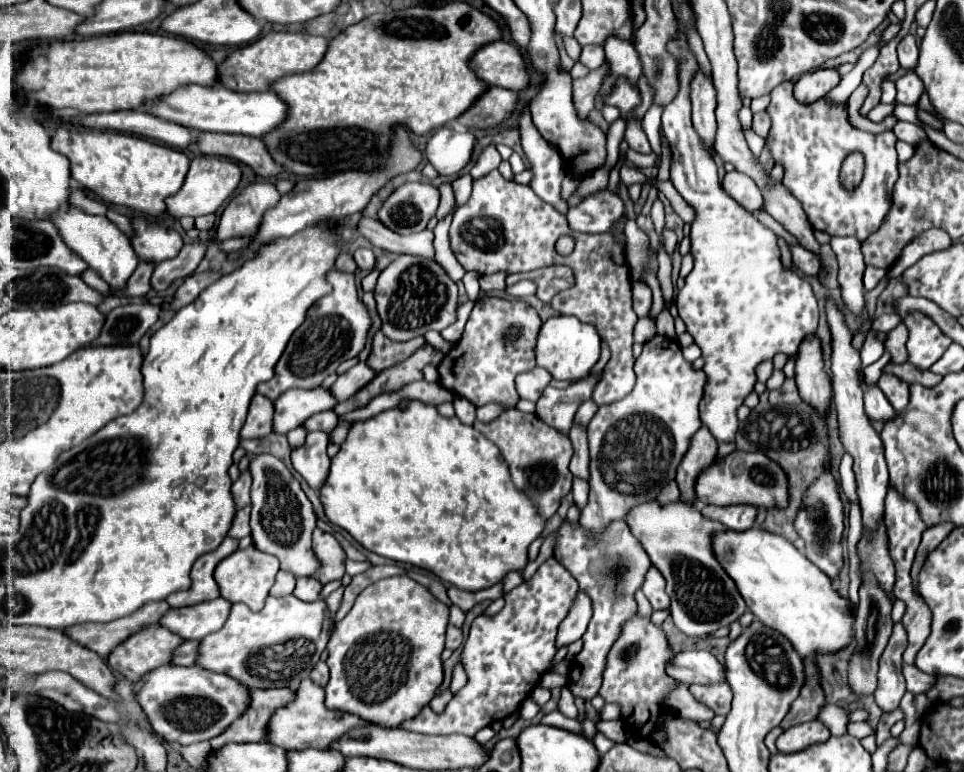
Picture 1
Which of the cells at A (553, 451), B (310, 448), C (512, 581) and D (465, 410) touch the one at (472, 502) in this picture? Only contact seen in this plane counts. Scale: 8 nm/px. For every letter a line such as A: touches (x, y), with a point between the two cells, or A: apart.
A: touches (509, 472)
B: touches (326, 476)
C: touches (511, 571)
D: touches (462, 421)

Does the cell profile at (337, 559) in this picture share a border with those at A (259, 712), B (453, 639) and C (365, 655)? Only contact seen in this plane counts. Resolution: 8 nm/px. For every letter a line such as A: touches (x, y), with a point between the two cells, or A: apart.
A: apart
B: apart
C: apart

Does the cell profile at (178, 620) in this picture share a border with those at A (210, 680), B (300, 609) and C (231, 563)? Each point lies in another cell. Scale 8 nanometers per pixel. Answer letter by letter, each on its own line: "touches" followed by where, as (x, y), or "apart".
A: apart
B: touches (221, 627)
C: touches (226, 599)

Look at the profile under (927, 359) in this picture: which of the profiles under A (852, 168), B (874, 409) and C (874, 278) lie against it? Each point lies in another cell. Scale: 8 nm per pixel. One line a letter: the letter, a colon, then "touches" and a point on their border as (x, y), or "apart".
A: apart
B: apart
C: apart

